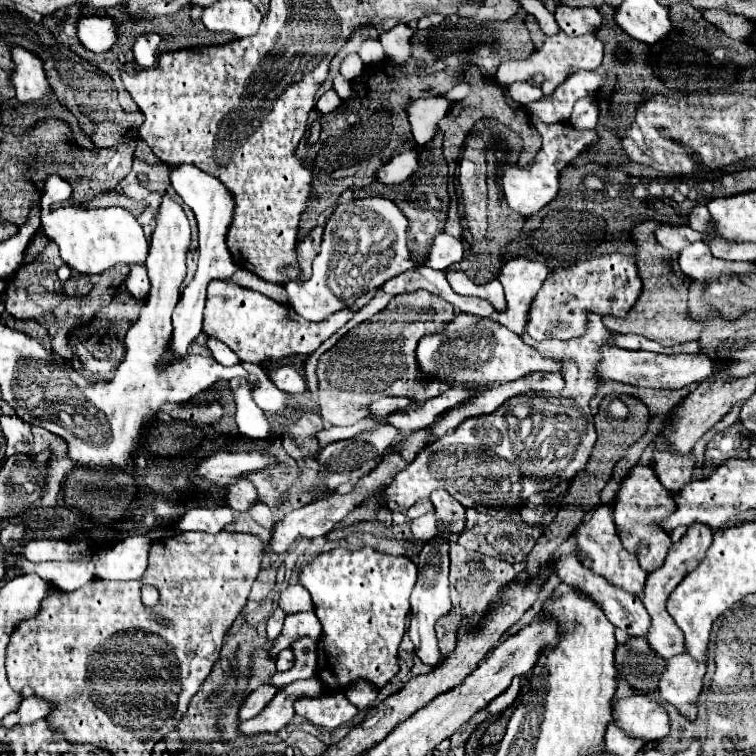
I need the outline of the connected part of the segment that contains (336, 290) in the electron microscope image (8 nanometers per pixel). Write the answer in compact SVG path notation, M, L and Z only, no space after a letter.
M384 197L382 199L368 199L368 201L370 201L370 205L366 205L366 221L370 215L370 231L366 225L366 241L360 237L352 237L346 227L340 227L340 233L334 233L334 235L340 235L340 241L322 241L322 255L318 255L312 263L312 277L308 281L302 281L302 283L286 285L288 303L292 305L292 309L298 315L306 317L308 321L322 321L330 313L354 305L358 297L382 287L388 279L400 275L406 269L412 269L420 263L420 261L414 261L412 253L408 251L408 245L406 245L408 221L402 215L402 211L396 207L396 203L390 199L384 199Z

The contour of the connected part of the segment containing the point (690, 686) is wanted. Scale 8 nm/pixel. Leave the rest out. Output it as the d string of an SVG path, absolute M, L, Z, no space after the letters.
M686 653L668 659L668 667L658 683L660 699L672 703L684 717L695 721L694 702L702 690L704 673L706 667Z

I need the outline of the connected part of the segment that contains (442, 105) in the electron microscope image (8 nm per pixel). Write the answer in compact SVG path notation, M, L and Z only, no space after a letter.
M428 97L428 99L410 101L410 105L406 107L406 115L412 127L414 139L420 147L434 137L438 129L438 121L446 115L450 105L452 103L446 101L444 97Z

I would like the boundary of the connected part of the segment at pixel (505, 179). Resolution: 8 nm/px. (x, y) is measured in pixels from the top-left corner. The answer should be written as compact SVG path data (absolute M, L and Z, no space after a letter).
M534 119L534 127L542 135L542 147L532 163L528 163L524 169L516 169L518 165L506 165L502 175L502 189L506 203L516 213L528 217L536 211L540 211L548 201L552 201L558 193L558 173L584 149L588 149L592 143L598 141L596 131L576 131L568 123L554 123L546 125L538 119Z

